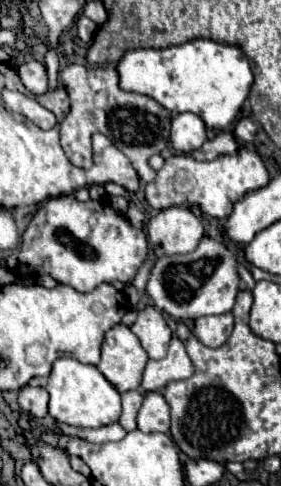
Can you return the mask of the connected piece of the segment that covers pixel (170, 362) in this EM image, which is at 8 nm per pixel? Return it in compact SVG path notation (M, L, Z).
M173 337L169 351L159 361L147 361L143 371L141 389L143 391L161 391L169 381L187 379L193 375L193 363L185 351L185 345Z

